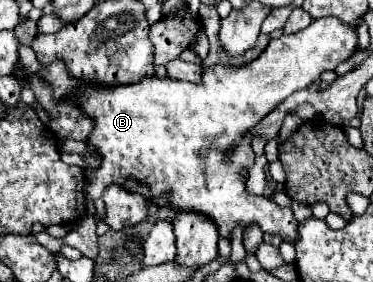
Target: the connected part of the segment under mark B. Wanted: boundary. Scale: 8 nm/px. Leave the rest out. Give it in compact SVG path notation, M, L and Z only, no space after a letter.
M323 17L323 19L315 19L309 27L305 27L303 31L295 33L295 35L281 35L279 39L271 39L271 43L267 45L267 49L263 51L263 55L259 55L259 59L255 59L253 63L247 63L247 65L241 65L241 67L227 67L227 65L213 65L213 67L207 67L203 69L201 73L201 83L189 83L189 81L179 81L179 79L171 79L171 77L143 77L141 83L131 83L131 85L113 85L113 87L107 87L107 85L99 85L99 83L91 83L91 81L85 81L85 79L77 79L69 73L69 69L65 67L63 61L53 61L51 65L41 65L35 57L35 51L31 47L25 47L25 45L19 45L19 67L23 69L23 83L27 85L29 77L33 75L39 75L43 79L43 83L47 83L51 89L53 89L53 99L55 101L63 101L67 97L75 97L77 101L77 107L83 111L83 115L87 115L91 121L93 121L93 131L89 133L89 143L101 151L103 159L105 159L105 165L101 165L101 169L85 170L85 185L84 193L88 200L95 201L96 198L102 197L105 187L111 183L117 183L119 187L127 189L129 193L139 193L143 195L145 199L153 201L157 197L169 197L169 209L173 211L193 211L193 213L201 213L205 217L209 217L209 211L211 209L211 221L217 225L217 231L219 231L219 237L231 241L233 239L233 229L239 225L243 231L251 225L257 225L263 233L279 233L287 243L293 243L293 239L297 237L297 219L293 217L293 211L289 207L279 207L275 203L271 203L269 199L265 197L259 197L259 195L251 195L247 193L245 189L245 179L241 175L241 171L249 171L255 163L255 153L251 149L251 129L259 125L259 121L263 117L267 117L273 109L277 109L279 103L283 103L291 93L299 91L299 89L305 89L309 83L313 83L315 79L319 79L319 75L323 71L329 71L329 69L335 69L339 63L343 63L345 59L349 59L353 55L357 47L357 29L355 27L347 27L345 23L339 23L339 19L335 17Z

